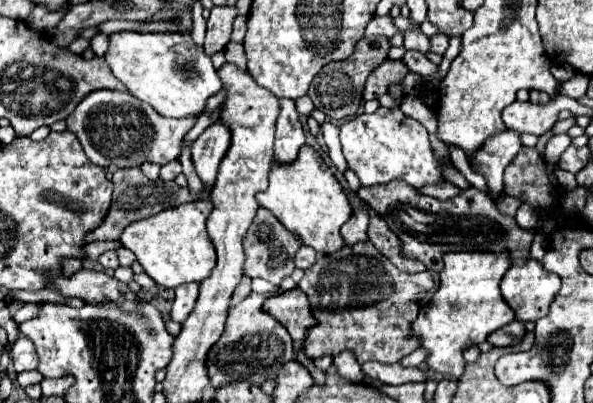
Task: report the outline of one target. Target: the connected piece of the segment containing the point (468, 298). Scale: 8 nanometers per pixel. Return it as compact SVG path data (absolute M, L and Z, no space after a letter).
M448 252L444 258L444 268L440 272L440 286L434 294L428 296L428 304L420 308L418 318L412 322L414 334L422 336L422 346L430 350L428 366L440 374L460 378L464 374L464 344L466 342L484 342L488 334L510 324L514 320L512 308L506 304L500 292L500 280L510 268L510 254L490 254L490 252Z

